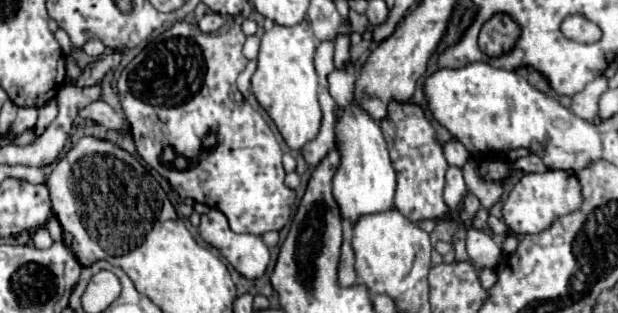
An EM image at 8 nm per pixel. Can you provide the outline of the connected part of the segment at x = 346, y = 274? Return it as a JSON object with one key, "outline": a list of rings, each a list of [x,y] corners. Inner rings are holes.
{"outline":[[[344,235],[342,243],[342,257],[338,267],[338,281],[342,287],[350,287],[356,283],[356,269],[354,269],[354,251],[350,245],[350,235]]]}

